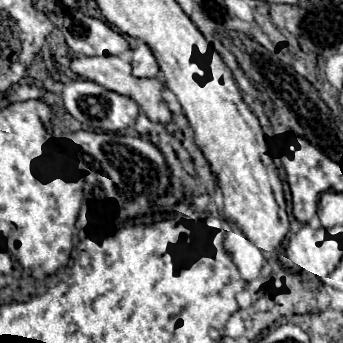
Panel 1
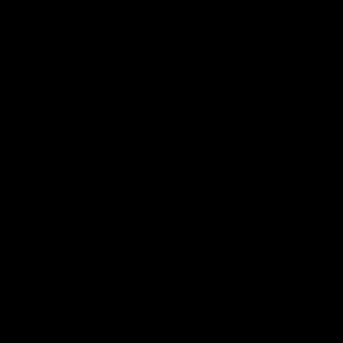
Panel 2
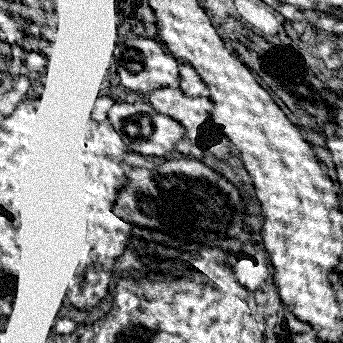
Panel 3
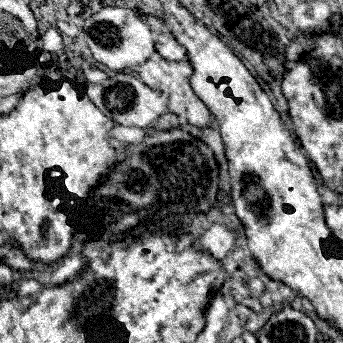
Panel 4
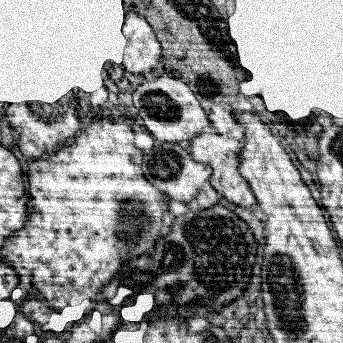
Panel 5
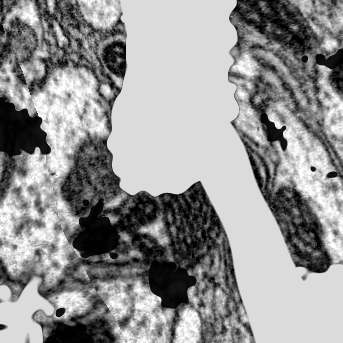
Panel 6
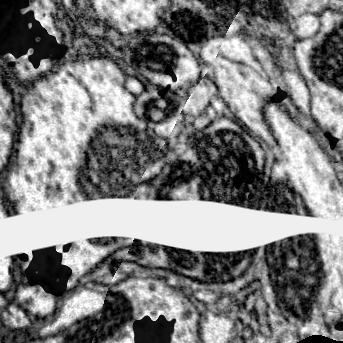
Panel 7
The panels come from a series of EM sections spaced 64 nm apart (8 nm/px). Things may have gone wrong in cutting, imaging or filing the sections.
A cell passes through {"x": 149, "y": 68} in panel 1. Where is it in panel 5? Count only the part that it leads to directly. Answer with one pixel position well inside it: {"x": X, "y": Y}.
{"x": 220, "y": 116}

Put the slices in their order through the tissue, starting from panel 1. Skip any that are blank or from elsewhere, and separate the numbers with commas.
1, 3, 4, 5, 6, 7

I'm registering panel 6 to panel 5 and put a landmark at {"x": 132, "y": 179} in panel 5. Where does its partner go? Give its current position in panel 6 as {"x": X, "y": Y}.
{"x": 96, "y": 128}

